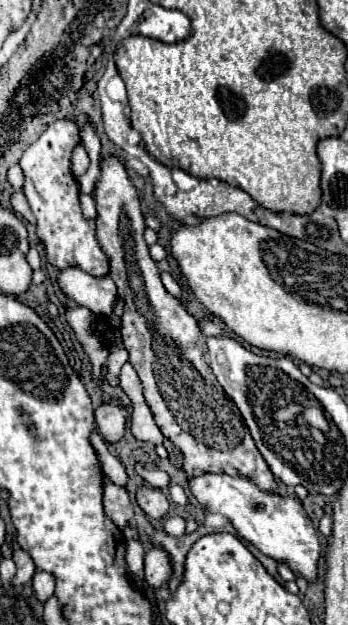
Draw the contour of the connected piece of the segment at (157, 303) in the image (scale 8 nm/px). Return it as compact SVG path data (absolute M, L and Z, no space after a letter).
M105 157L101 161L95 203L97 241L109 257L109 277L125 299L121 333L129 351L129 363L143 383L147 405L151 407L161 433L183 451L185 473L237 471L239 475L249 477L257 487L275 491L275 477L255 447L237 405L225 395L211 371L207 337L187 309L165 291L159 279L159 269L149 257L149 247L143 241L145 221L139 209L137 191L129 181L125 167L115 157Z

